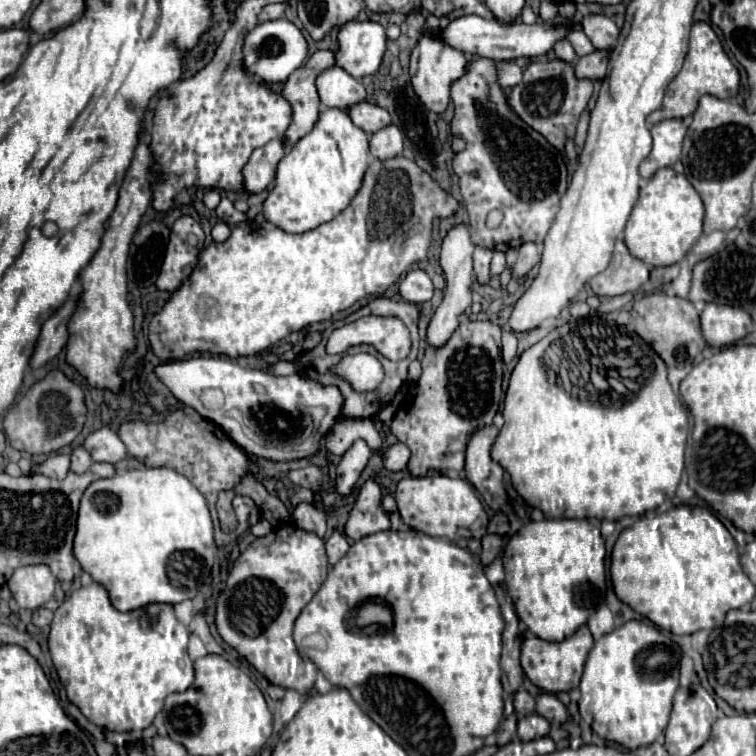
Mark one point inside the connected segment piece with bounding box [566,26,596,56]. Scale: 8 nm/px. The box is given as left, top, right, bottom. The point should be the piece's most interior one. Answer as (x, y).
(579, 40)

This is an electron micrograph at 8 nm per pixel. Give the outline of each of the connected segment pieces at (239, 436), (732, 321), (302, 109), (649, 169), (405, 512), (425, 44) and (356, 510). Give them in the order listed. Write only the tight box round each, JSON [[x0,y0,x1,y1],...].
[[154,355,342,462],[700,302,752,346],[280,50,334,146],[640,118,686,178],[394,474,488,542],[410,36,464,114],[344,480,390,540]]

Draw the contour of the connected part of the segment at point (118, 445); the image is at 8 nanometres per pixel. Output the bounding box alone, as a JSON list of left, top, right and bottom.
[84,428,126,464]

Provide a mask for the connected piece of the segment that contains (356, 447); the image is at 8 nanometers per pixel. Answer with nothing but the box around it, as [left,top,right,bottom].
[336,440,372,494]

